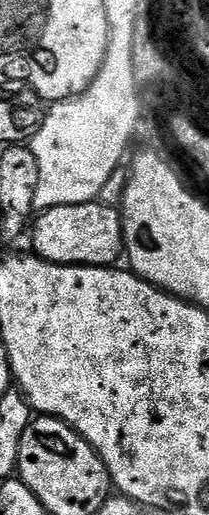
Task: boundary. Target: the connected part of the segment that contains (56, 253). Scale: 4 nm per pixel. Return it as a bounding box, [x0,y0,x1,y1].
[28,200,126,266]

